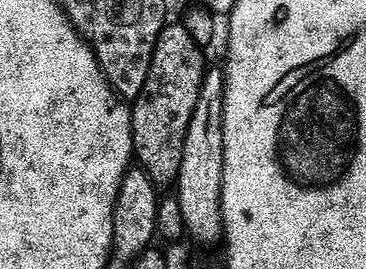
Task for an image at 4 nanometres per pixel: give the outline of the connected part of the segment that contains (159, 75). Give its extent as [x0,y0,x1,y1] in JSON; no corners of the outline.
[132,22,208,189]

